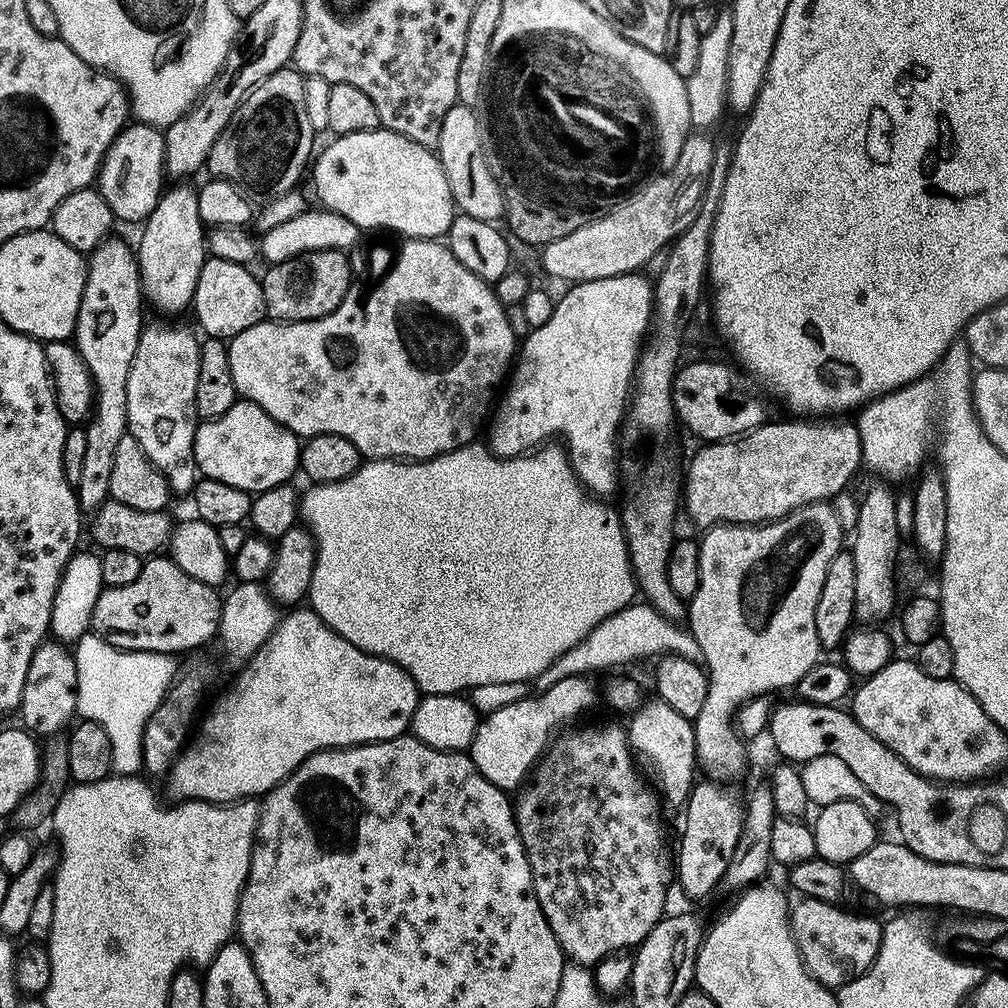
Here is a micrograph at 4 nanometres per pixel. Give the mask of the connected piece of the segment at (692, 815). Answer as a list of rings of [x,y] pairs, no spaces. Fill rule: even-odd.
[[[720,782],[697,783],[688,796],[684,813],[684,833],[680,836],[680,852],[674,856],[674,876],[678,888],[692,900],[704,900],[721,887],[726,870],[744,829],[745,805]]]

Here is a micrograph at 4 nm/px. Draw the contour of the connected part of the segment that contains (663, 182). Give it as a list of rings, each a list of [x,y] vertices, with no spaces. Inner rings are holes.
[[[689,134],[678,162],[667,174],[642,185],[629,200],[609,207],[596,221],[574,230],[574,234],[543,245],[545,270],[560,280],[579,282],[626,276],[643,269],[654,254],[665,251],[690,226],[700,206],[702,189],[708,183],[716,150],[717,145],[712,144],[708,134]]]

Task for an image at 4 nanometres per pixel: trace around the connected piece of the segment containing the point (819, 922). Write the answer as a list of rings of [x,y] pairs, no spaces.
[[[804,898],[800,902],[790,912],[792,936],[800,947],[805,968],[815,976],[816,981],[829,990],[838,990],[854,978],[866,974],[880,953],[880,943],[884,937],[881,921],[843,912],[846,911],[843,907],[827,904],[826,901]]]

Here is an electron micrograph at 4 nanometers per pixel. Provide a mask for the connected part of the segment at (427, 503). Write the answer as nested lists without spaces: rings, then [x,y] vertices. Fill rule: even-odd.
[[[473,442],[465,444],[464,447],[447,452],[441,456],[436,456],[433,460],[418,460],[415,462],[405,462],[402,460],[368,460],[361,463],[354,474],[342,478],[338,482],[329,484],[318,484],[309,487],[309,492],[303,493],[302,499],[298,504],[298,516],[312,533],[312,539],[316,541],[316,561],[313,564],[312,581],[308,587],[307,599],[310,601],[312,611],[317,612],[324,620],[324,623],[332,627],[333,630],[342,638],[346,638],[354,646],[358,646],[363,652],[370,652],[373,656],[382,656],[385,660],[392,660],[401,668],[405,668],[416,681],[416,687],[421,693],[430,696],[455,696],[467,693],[467,688],[488,688],[491,684],[520,684],[523,680],[528,682],[535,681],[537,676],[546,670],[566,650],[570,650],[578,642],[590,634],[594,626],[598,626],[606,618],[610,618],[615,612],[621,612],[637,599],[638,589],[636,578],[632,575],[632,563],[628,561],[628,543],[624,541],[624,526],[620,522],[620,513],[614,507],[607,508],[605,501],[600,498],[593,498],[586,491],[576,472],[572,468],[572,463],[568,460],[567,451],[560,446],[541,446],[527,454],[518,456],[502,457],[494,456],[483,443]]]

